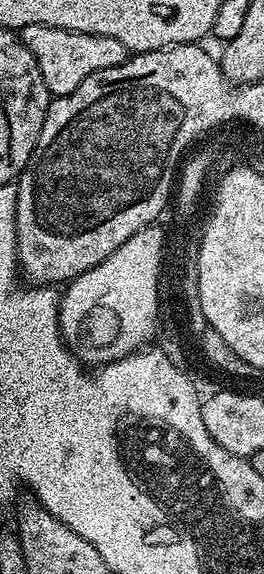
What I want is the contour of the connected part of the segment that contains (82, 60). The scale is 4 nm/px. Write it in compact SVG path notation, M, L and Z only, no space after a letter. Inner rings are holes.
M30 25L21 31L21 36L23 45L33 51L33 59L37 59L37 67L41 67L45 87L52 98L69 95L69 91L79 87L93 72L117 67L129 57L129 50L124 45L105 35L89 35L48 25Z

